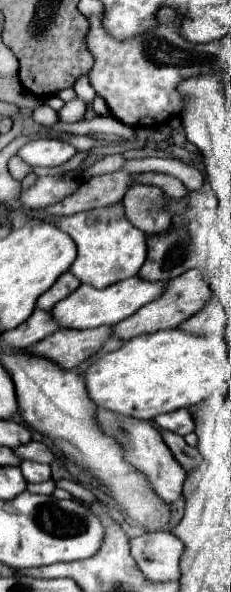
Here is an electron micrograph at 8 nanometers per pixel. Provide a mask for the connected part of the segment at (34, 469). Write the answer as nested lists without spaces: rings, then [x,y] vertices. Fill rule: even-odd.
[[[24,460],[24,462],[20,464],[20,470],[22,470],[22,474],[24,474],[24,478],[26,478],[28,482],[46,482],[46,480],[52,478],[48,464]]]

